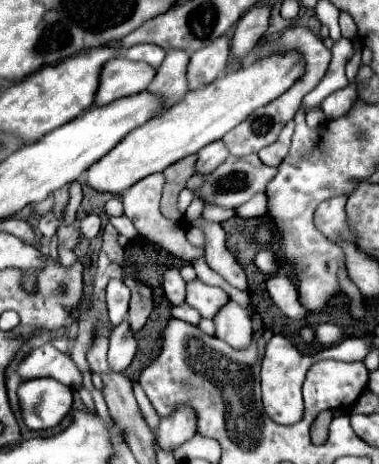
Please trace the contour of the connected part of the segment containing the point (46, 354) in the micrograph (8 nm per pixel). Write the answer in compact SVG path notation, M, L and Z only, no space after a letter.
M45 344L37 350L33 350L21 364L19 364L19 374L23 380L33 380L33 378L55 378L61 384L79 390L83 386L83 376L75 362L53 348L51 344Z

